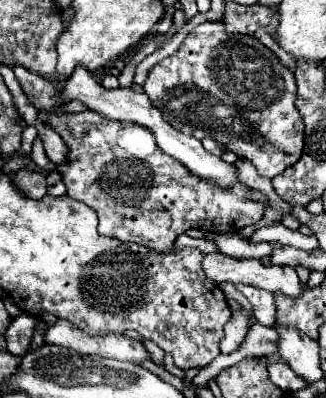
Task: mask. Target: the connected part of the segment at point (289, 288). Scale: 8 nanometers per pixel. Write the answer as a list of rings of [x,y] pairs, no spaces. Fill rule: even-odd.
[[[205,254],[203,268],[215,282],[249,284],[269,292],[283,292],[285,296],[299,298],[303,294],[303,284],[291,266],[263,266],[259,260],[235,260],[225,254]]]

